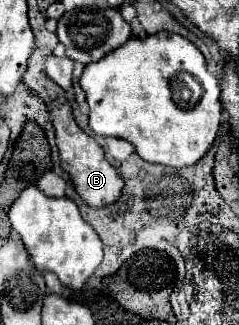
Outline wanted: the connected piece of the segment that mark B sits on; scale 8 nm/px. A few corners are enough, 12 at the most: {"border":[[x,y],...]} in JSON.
{"border":[[51,103],[61,167],[89,207],[115,203],[123,179],[79,129]]}

